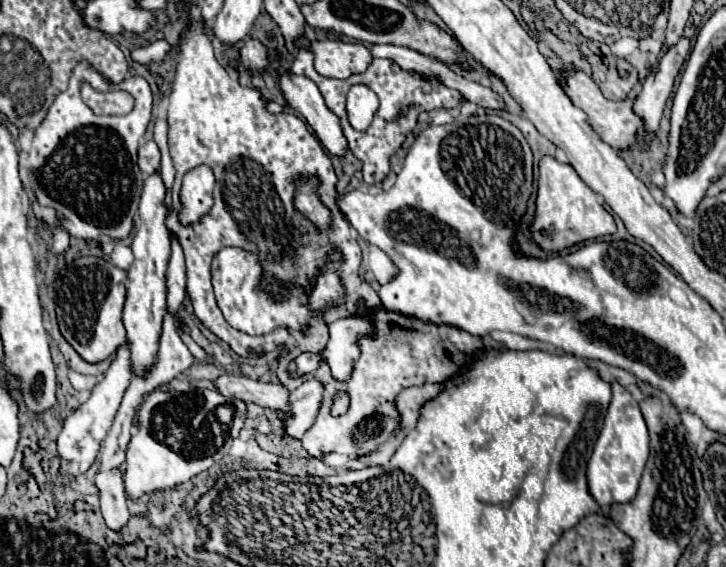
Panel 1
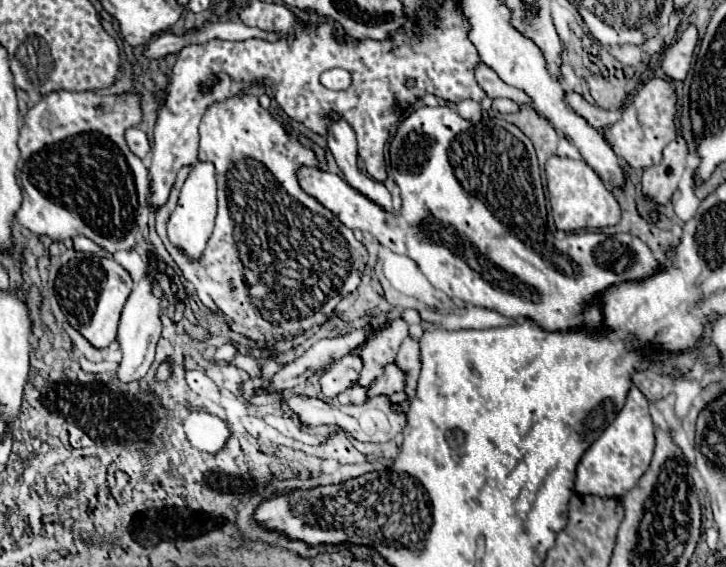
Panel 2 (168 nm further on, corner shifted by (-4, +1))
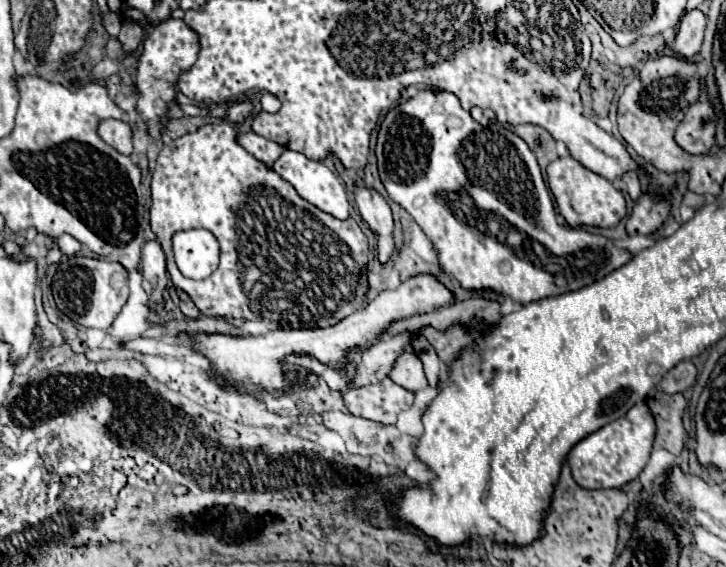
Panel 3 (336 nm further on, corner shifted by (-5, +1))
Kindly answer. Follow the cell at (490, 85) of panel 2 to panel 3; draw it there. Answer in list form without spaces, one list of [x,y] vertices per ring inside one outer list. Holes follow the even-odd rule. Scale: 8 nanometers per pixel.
[[[626,171],[622,177],[620,177],[620,181],[624,183],[624,187],[626,187],[626,191],[628,191],[628,195],[636,201],[638,197],[640,197],[640,193],[642,193],[642,189],[640,189],[640,179],[638,179],[638,173],[636,171]]]

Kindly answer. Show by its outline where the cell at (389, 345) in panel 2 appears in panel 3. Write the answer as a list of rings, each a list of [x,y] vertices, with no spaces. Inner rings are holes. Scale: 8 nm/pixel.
[[[404,349],[398,355],[388,377],[392,381],[396,381],[398,385],[404,385],[408,391],[420,391],[428,385],[424,371],[422,371],[422,361],[416,357],[416,353],[412,353],[408,349]]]

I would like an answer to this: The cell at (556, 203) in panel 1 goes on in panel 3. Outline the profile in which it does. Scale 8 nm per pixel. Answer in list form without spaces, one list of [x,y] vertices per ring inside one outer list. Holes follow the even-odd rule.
[[[558,157],[546,169],[548,187],[556,197],[558,211],[570,227],[614,227],[626,215],[624,195],[604,177],[588,171],[576,159]]]

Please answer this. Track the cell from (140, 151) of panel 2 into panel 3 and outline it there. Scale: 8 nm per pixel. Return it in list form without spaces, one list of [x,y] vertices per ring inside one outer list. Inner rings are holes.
[[[108,119],[108,121],[100,123],[98,133],[116,151],[120,151],[124,155],[132,155],[132,151],[134,151],[134,147],[132,147],[132,127],[128,123]]]

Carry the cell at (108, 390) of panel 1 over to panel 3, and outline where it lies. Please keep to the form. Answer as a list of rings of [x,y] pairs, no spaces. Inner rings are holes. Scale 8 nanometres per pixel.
[[[146,241],[142,247],[140,257],[140,269],[142,269],[142,287],[148,297],[150,309],[156,313],[164,311],[164,291],[168,289],[168,277],[166,277],[166,257],[158,241]]]

